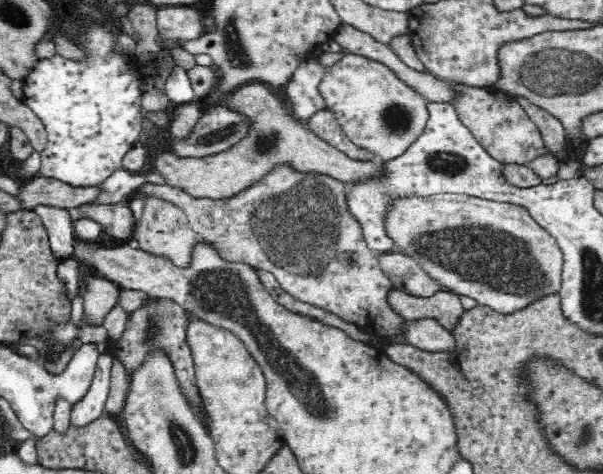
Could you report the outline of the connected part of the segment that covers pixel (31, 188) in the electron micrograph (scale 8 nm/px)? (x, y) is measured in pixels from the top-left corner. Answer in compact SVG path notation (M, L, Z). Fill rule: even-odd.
M39 176L29 181L18 196L25 206L48 205L57 209L67 209L87 202L97 202L105 188L98 185L73 186L67 182L47 176Z

